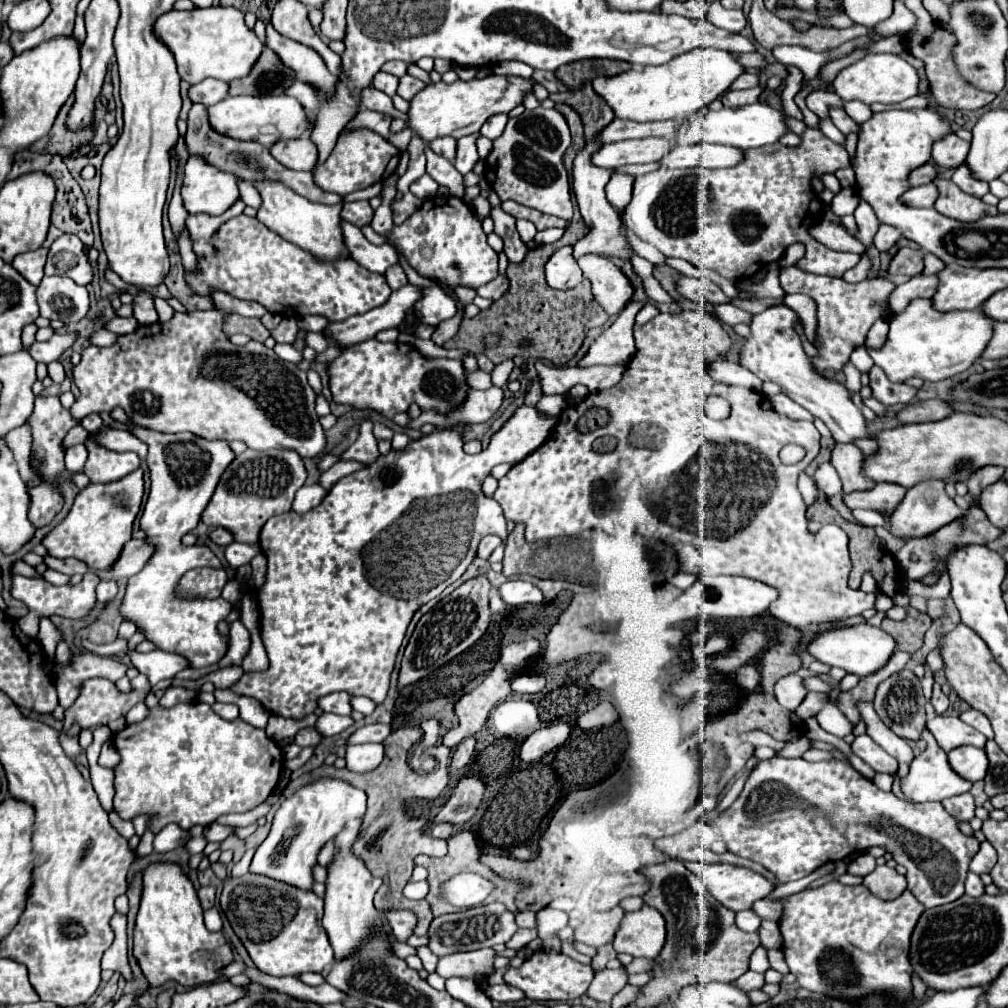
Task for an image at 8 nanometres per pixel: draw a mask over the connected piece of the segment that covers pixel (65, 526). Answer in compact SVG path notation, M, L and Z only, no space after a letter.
M141 469L129 473L127 477L115 483L107 485L91 483L77 495L67 519L43 539L43 545L49 549L49 555L53 557L75 557L85 561L89 569L107 571L111 569L111 565L115 565L115 557L119 557L123 545L133 535L133 521L139 513L141 499L143 499Z

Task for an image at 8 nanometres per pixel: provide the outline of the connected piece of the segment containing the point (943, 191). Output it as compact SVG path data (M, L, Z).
M935 179L935 185L939 187L939 199L935 203L935 209L941 215L973 223L985 215L997 215L999 213L997 207L985 205L981 199L963 193L953 181Z

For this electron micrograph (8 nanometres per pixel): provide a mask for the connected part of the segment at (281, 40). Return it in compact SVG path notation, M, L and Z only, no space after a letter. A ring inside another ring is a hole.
M267 23L265 35L267 35L267 47L273 49L281 57L281 61L297 73L297 77L295 77L297 81L307 81L307 83L315 85L323 93L323 97L333 93L337 75L331 75L327 71L323 59L313 49L283 37L281 33L277 33L273 29L271 23Z

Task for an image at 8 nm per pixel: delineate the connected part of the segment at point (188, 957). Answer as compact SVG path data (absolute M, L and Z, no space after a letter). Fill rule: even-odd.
M177 863L151 865L143 875L143 899L133 931L133 957L149 987L161 987L167 981L183 987L213 983L221 979L221 969L233 963L233 949L223 933L211 933L203 925L197 891Z

